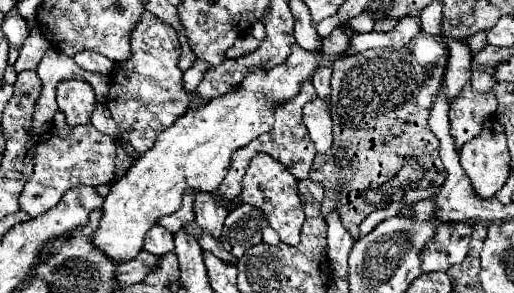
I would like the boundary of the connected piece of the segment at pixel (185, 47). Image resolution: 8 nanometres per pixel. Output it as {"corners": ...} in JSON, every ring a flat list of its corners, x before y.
{"corners":[[186,35,180,37,180,45,182,45,182,55,180,55,178,67,180,67,180,69,190,69,192,63,194,63,194,59,196,59,196,55,194,55,194,51,190,49,190,43,186,41]]}

